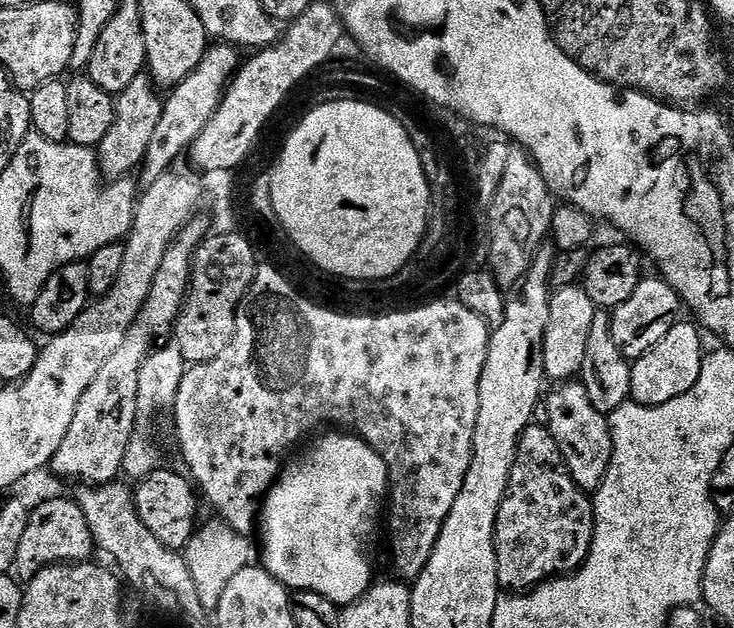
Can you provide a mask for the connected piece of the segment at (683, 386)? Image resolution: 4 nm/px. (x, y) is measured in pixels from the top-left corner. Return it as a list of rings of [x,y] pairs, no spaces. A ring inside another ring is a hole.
[[[677,322],[663,338],[650,346],[646,354],[631,361],[632,377],[630,378],[631,399],[642,406],[662,406],[690,390],[694,382],[698,382],[698,374],[702,370],[705,353],[700,352],[701,329],[695,323]]]

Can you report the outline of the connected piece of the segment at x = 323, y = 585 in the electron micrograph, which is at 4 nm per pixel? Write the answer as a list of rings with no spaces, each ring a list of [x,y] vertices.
[[[340,430],[333,431],[333,433],[333,436],[324,436],[317,444],[310,445],[289,468],[287,465],[277,476],[275,483],[268,491],[268,495],[262,501],[262,511],[258,517],[258,537],[260,536],[261,542],[264,543],[262,567],[271,576],[278,578],[278,582],[282,582],[285,588],[297,592],[317,592],[330,598],[330,602],[334,602],[337,606],[347,606],[366,595],[374,583],[372,560],[368,557],[368,539],[376,532],[376,519],[379,516],[381,519],[382,516],[382,505],[388,494],[388,467],[382,462],[380,455],[359,436],[345,434]]]

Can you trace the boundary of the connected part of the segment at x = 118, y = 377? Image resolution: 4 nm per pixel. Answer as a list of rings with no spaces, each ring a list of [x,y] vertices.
[[[193,218],[166,250],[138,323],[128,331],[122,346],[118,346],[118,354],[106,358],[106,366],[98,370],[98,378],[90,382],[86,394],[82,394],[82,402],[78,402],[78,410],[74,410],[74,422],[70,422],[70,430],[66,430],[66,438],[62,438],[62,446],[58,446],[50,465],[54,475],[80,484],[110,484],[121,475],[130,438],[136,433],[139,370],[153,353],[155,340],[167,332],[169,335],[175,325],[192,278],[192,256],[209,232],[205,221],[203,224],[199,218]]]

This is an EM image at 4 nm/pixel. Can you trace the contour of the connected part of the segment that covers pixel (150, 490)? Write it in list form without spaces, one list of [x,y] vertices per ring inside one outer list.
[[[157,467],[147,473],[137,483],[141,484],[135,485],[134,495],[138,518],[142,518],[146,530],[150,530],[150,534],[154,534],[154,538],[158,538],[158,542],[162,542],[162,546],[184,550],[187,549],[198,531],[196,515],[200,512],[200,504],[202,508],[202,500],[193,481],[183,471],[180,471],[181,473],[171,472],[170,469],[164,467]]]

